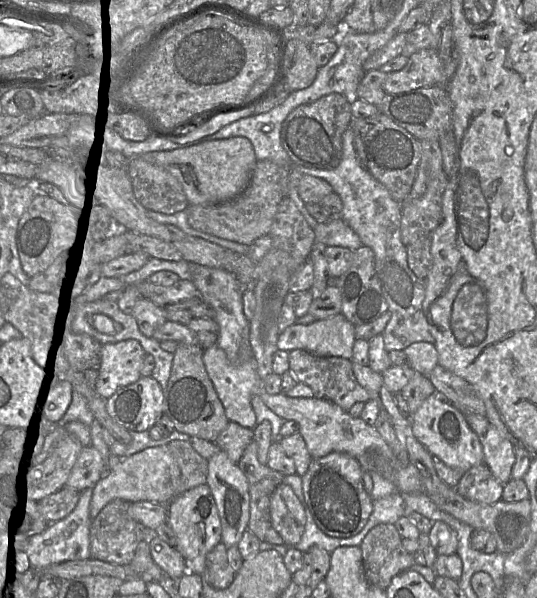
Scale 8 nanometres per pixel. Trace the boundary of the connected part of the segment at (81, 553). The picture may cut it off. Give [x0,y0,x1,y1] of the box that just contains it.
[34,490,92,569]

